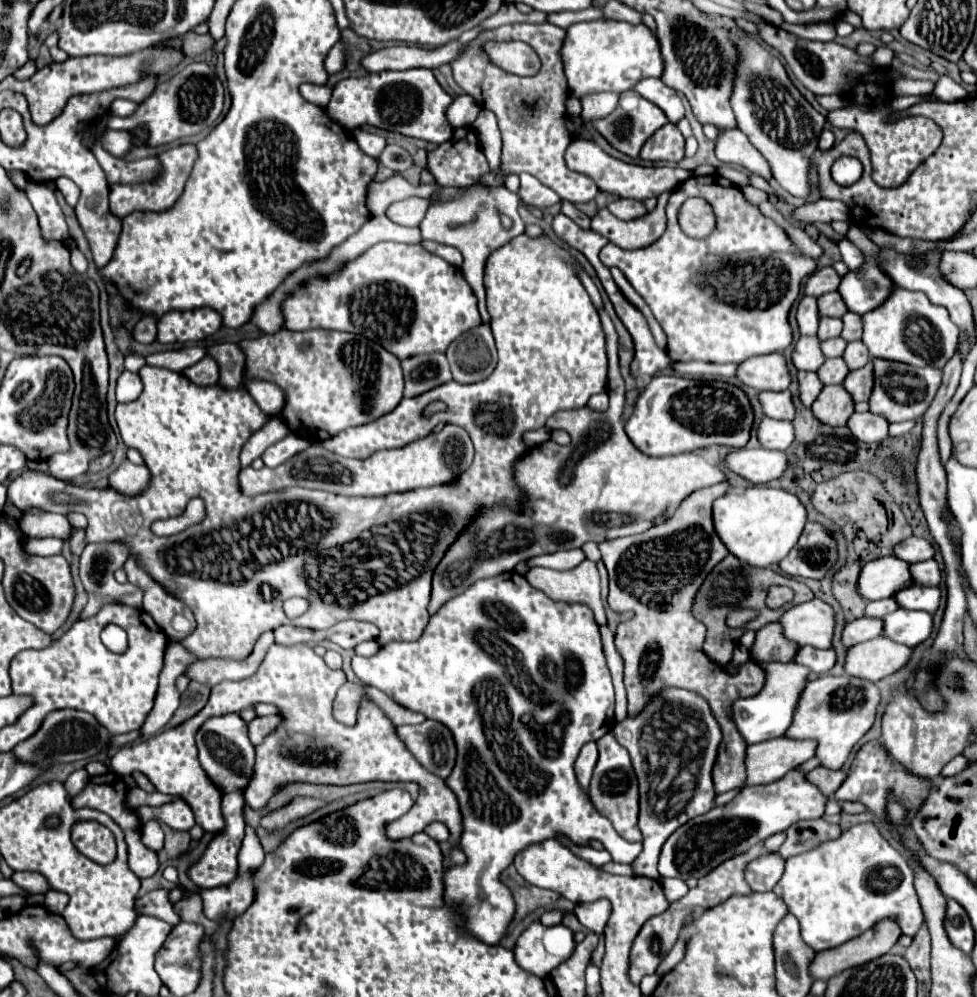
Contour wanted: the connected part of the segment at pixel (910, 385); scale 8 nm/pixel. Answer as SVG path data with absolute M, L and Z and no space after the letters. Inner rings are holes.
M872 358L872 362L874 362L874 388L868 400L870 412L880 414L888 422L922 418L930 402L934 400L936 390L940 388L942 370L932 368L932 366L914 368L902 362L892 362L892 360L882 360L882 358Z

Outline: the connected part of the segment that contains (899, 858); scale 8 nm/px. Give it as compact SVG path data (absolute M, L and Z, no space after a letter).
M872 822L856 824L846 832L842 832L840 838L822 842L810 852L788 858L786 872L774 886L774 894L780 896L786 902L788 910L798 918L802 940L814 950L836 948L860 936L880 920L890 918L898 922L900 930L912 937L924 922L924 914L914 888L914 872L910 870L904 856L894 846L888 844L888 840L878 832L878 828Z

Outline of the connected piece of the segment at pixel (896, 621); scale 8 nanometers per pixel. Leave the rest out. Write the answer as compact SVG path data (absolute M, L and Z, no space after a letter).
M896 610L884 616L884 636L892 642L904 646L916 646L924 642L932 632L932 616L924 612L910 612L910 610Z

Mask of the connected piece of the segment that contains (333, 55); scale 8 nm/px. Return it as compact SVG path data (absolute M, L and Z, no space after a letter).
M338 42L333 46L324 61L324 67L328 74L334 74L338 70L342 70L344 66L344 58L342 58L342 42Z

